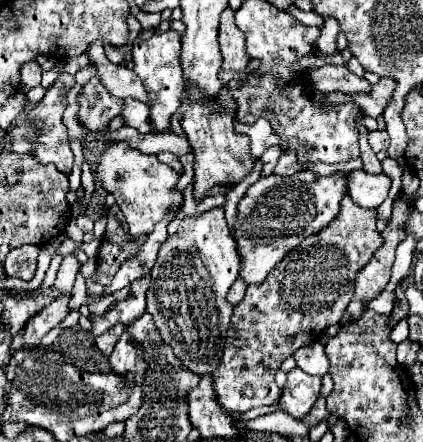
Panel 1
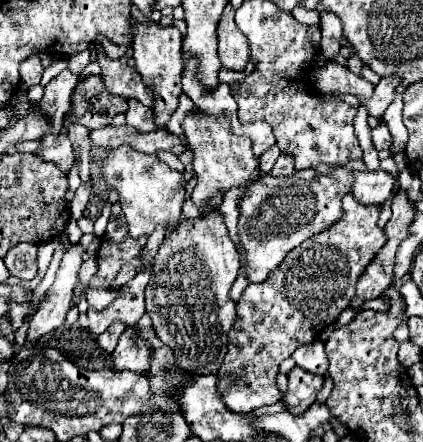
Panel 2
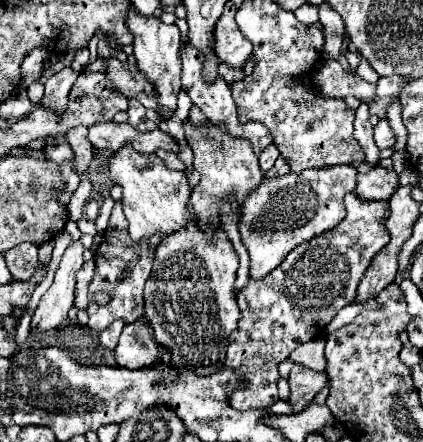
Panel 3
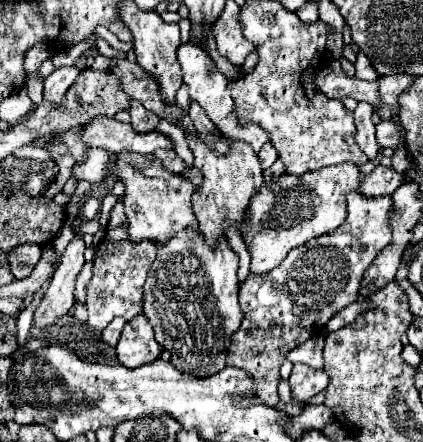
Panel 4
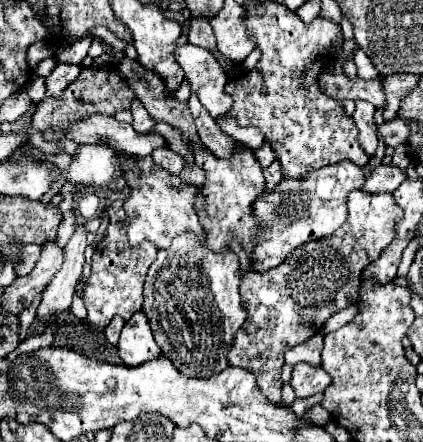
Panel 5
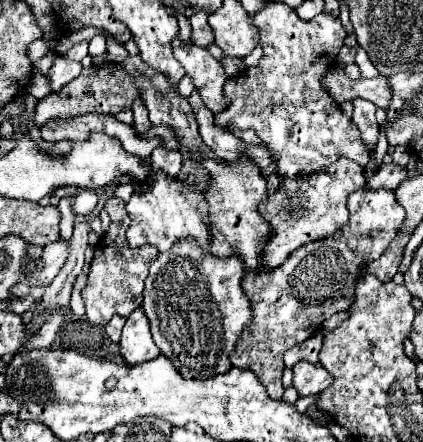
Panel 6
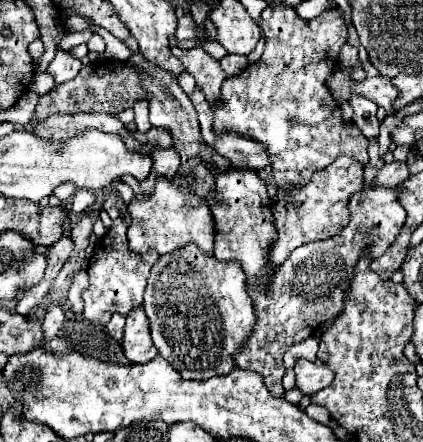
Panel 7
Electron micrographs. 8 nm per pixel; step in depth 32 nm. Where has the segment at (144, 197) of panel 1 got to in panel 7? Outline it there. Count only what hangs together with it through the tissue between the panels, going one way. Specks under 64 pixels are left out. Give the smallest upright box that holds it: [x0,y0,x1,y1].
[128,178,216,256]

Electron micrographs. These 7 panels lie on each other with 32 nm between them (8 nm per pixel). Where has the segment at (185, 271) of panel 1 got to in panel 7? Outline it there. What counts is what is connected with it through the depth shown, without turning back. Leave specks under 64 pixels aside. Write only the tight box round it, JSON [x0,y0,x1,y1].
[144,248,256,380]

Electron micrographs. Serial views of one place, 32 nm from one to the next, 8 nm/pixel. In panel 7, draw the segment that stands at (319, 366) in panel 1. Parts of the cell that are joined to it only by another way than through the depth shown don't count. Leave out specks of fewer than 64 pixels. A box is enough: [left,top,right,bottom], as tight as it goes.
[284,334,320,370]

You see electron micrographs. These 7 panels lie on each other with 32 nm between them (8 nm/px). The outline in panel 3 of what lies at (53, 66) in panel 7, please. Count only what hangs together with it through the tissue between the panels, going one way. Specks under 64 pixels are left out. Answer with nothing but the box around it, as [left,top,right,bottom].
[42,68,78,112]

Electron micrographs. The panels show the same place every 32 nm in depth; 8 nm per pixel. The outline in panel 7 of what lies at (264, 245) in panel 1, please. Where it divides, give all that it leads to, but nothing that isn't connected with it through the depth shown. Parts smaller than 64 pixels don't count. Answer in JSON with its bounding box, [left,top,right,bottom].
[272,158,364,266]

